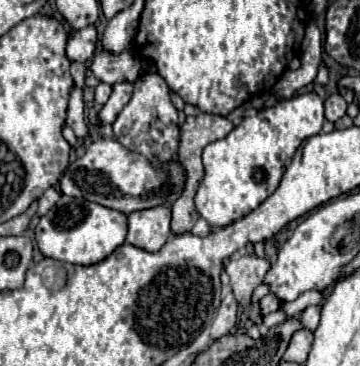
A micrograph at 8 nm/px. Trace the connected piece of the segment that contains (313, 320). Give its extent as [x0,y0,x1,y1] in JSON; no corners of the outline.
[299,305,321,333]

